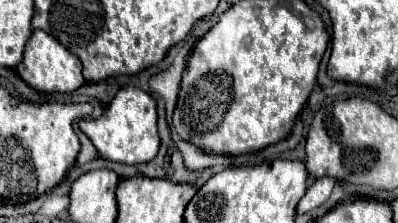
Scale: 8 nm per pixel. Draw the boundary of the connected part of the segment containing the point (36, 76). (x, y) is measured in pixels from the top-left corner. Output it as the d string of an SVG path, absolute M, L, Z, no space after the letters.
M33 31L31 39L25 45L25 53L23 53L23 61L17 65L17 73L21 75L21 79L31 85L37 91L45 91L45 93L69 93L79 89L85 79L81 75L81 61L77 55L69 53L55 37L51 37L45 31Z

